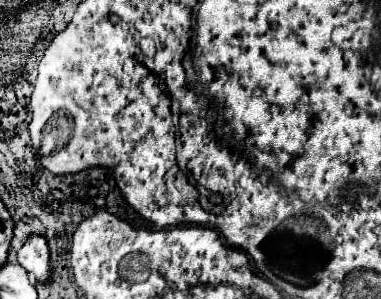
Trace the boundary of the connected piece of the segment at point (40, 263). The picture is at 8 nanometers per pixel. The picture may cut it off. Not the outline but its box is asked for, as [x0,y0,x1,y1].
[17,236,53,282]

